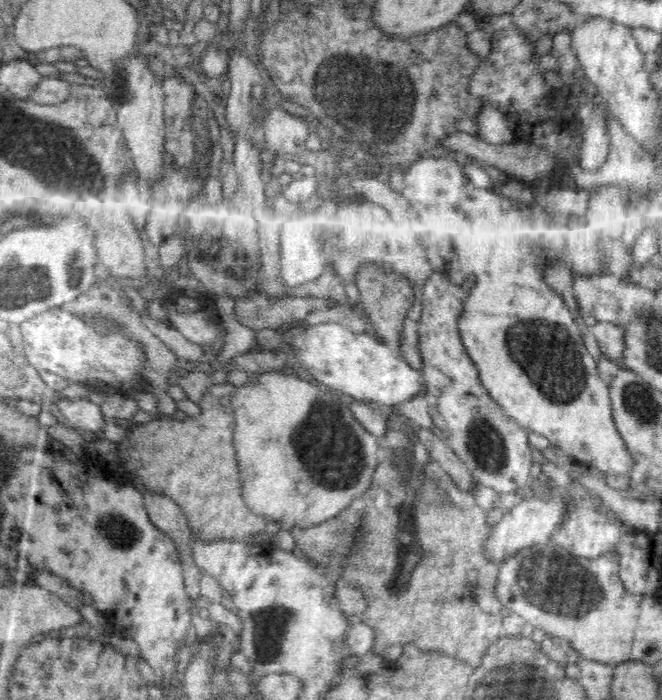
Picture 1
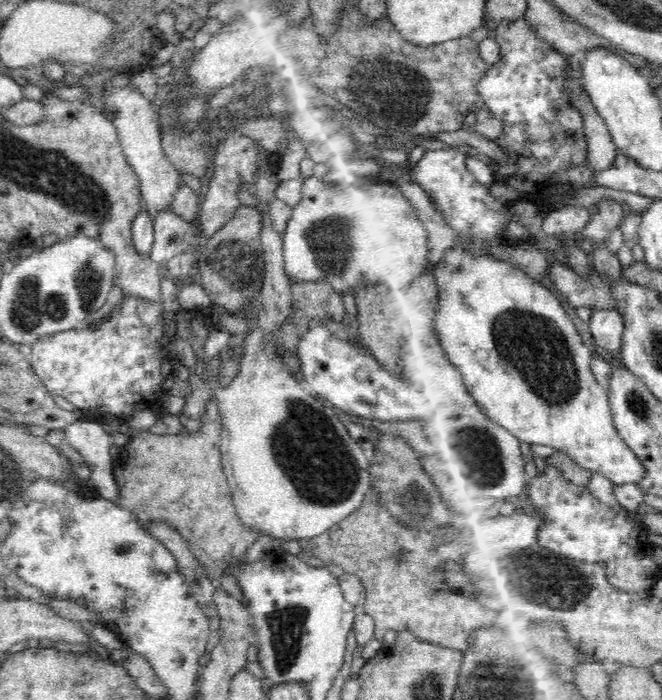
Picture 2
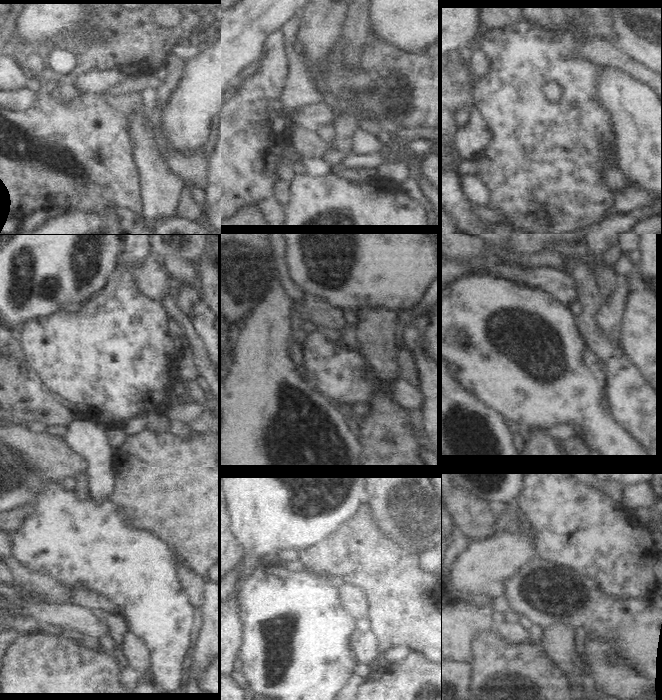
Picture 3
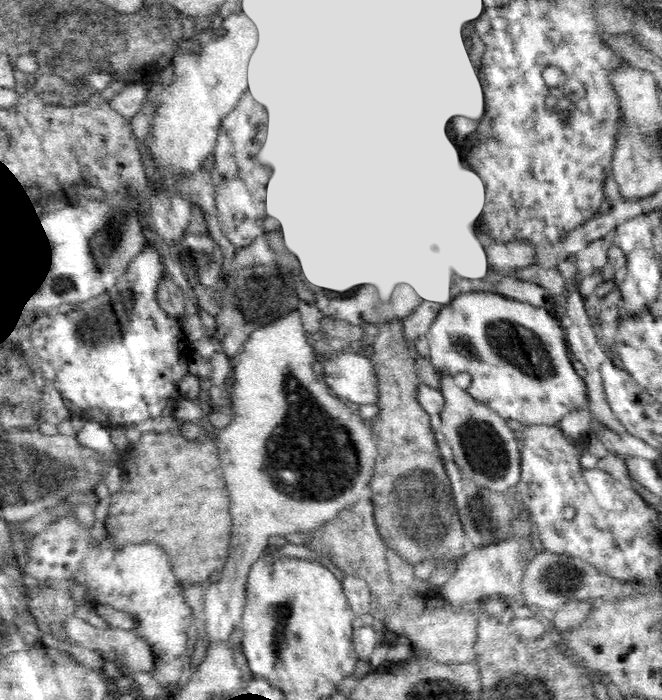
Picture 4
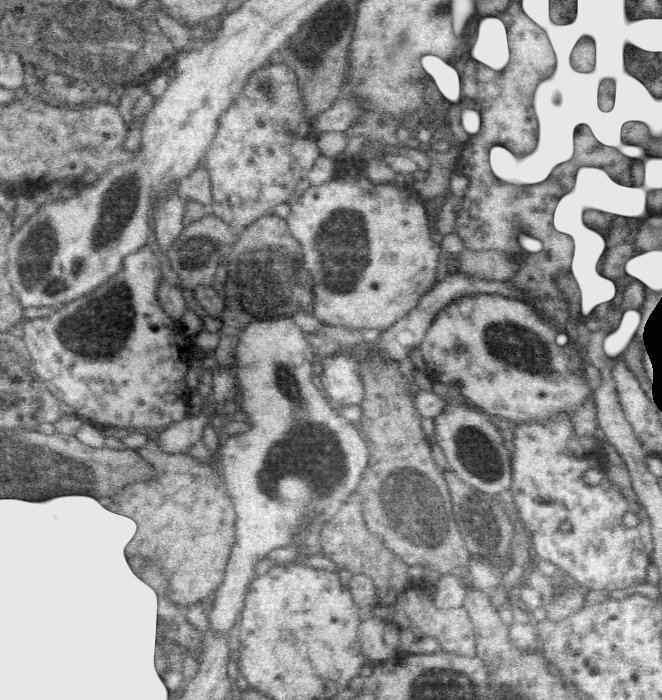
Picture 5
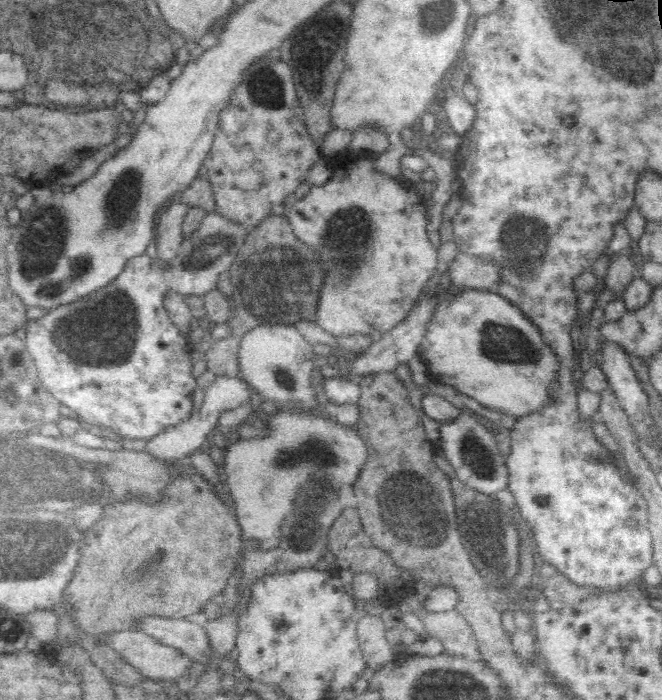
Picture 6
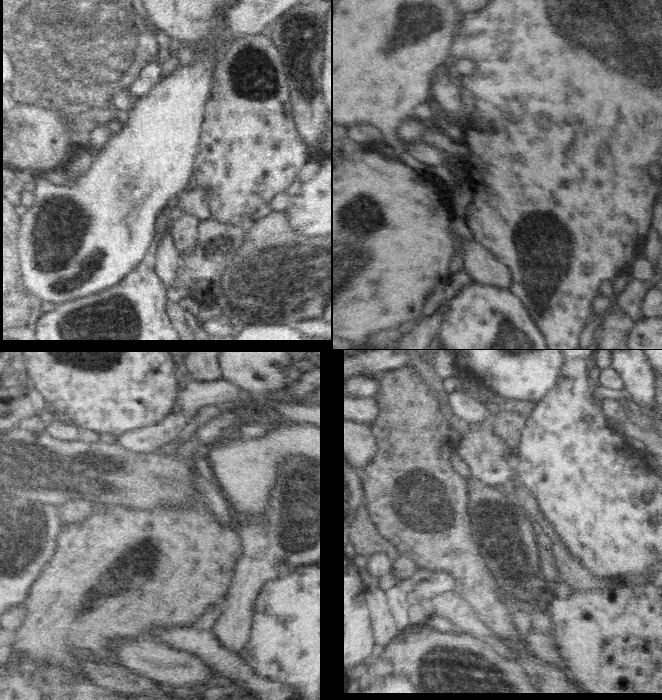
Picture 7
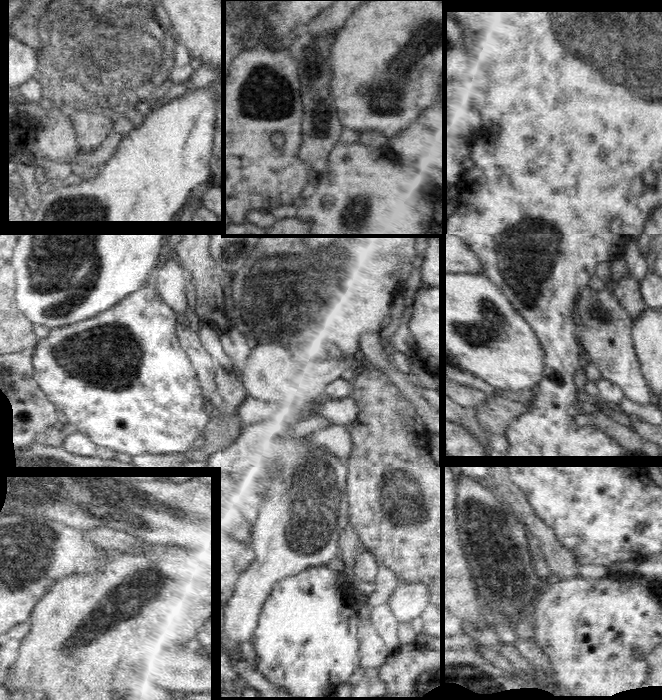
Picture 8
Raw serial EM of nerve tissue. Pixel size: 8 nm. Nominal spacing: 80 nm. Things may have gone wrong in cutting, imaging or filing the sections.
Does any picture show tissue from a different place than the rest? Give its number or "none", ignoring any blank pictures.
none

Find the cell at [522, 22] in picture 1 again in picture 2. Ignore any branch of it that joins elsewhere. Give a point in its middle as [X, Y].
[555, 26]

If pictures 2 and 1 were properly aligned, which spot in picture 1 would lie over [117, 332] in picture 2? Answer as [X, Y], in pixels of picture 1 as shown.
[106, 314]

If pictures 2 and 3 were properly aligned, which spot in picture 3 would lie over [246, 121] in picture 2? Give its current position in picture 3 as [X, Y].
[240, 115]

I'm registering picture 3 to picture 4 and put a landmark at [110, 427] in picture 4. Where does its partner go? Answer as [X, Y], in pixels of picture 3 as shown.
[104, 429]

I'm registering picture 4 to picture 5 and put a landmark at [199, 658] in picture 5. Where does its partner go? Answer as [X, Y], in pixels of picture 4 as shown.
[199, 649]

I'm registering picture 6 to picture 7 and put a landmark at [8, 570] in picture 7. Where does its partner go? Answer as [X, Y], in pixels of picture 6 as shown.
[35, 575]

